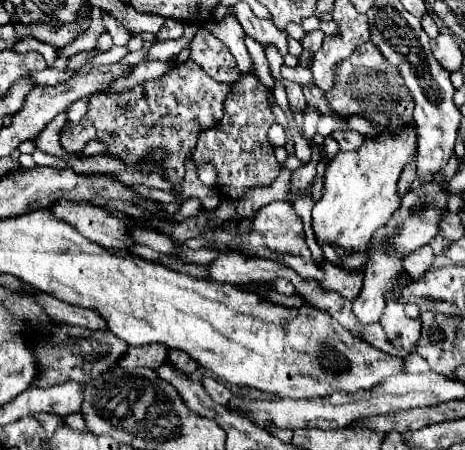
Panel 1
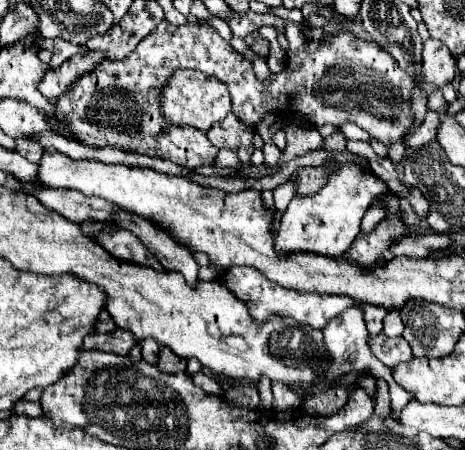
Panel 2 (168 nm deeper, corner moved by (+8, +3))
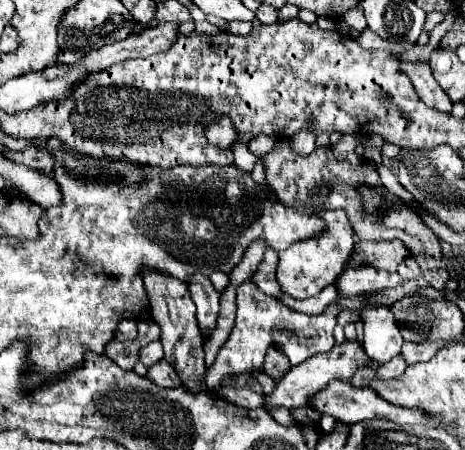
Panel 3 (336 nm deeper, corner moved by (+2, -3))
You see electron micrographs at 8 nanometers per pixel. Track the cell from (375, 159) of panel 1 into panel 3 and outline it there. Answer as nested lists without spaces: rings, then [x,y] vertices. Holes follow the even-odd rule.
[[[326,210],[322,212],[322,218],[326,220],[326,232],[308,240],[294,242],[290,248],[280,252],[278,268],[276,268],[276,280],[282,288],[282,292],[290,294],[296,300],[304,300],[310,296],[318,296],[326,286],[330,286],[336,276],[344,270],[346,260],[350,260],[352,248],[354,248],[354,230],[348,222],[348,216],[342,210]]]

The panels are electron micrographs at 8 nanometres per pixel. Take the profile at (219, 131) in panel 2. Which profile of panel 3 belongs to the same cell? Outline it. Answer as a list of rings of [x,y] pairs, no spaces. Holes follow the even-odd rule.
[[[222,118],[218,122],[212,122],[204,132],[206,132],[206,138],[212,144],[222,146],[222,148],[232,146],[236,142],[236,136],[238,136],[236,130],[234,130],[234,126],[232,126],[232,122],[230,122],[230,118]]]

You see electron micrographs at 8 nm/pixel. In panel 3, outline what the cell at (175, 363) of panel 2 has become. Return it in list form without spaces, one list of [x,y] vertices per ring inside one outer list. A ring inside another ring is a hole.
[[[166,360],[156,362],[156,364],[148,370],[148,376],[150,376],[150,380],[152,380],[156,386],[162,386],[162,388],[174,388],[174,386],[180,384],[180,378],[178,378],[176,370],[174,370]]]

